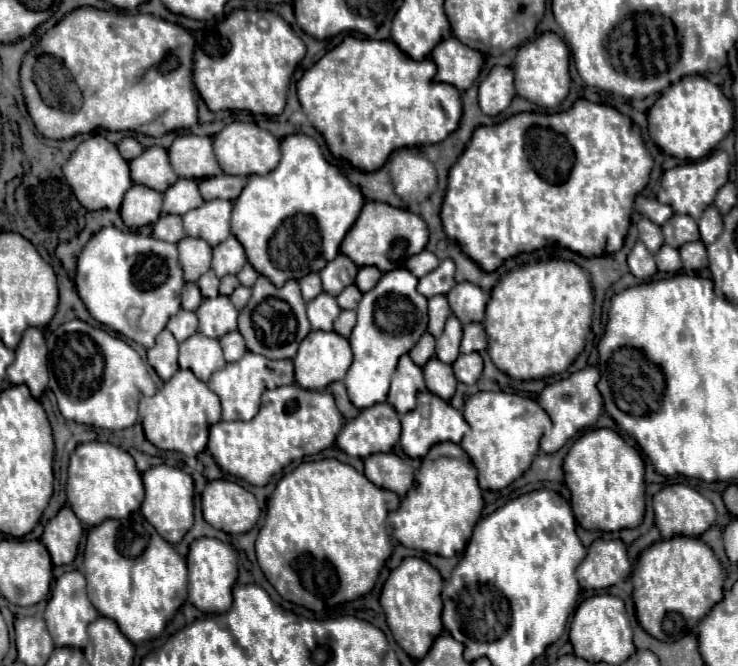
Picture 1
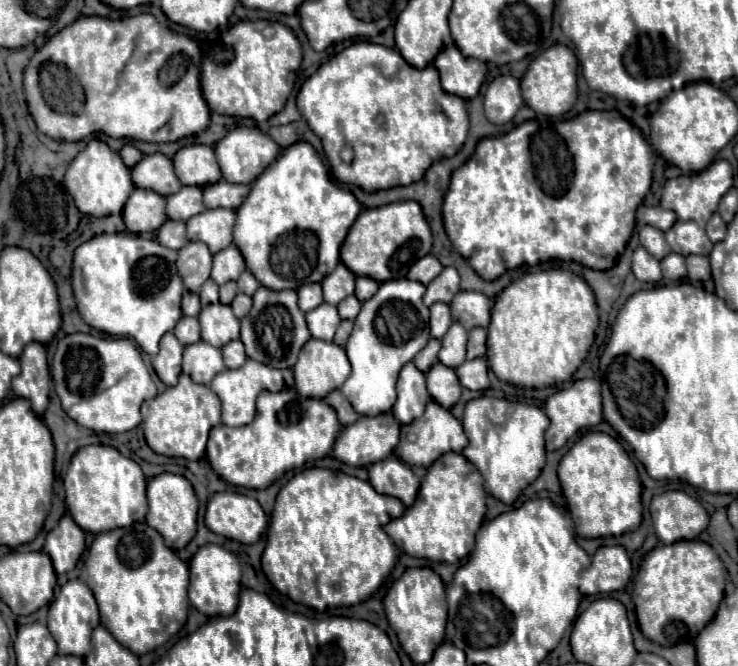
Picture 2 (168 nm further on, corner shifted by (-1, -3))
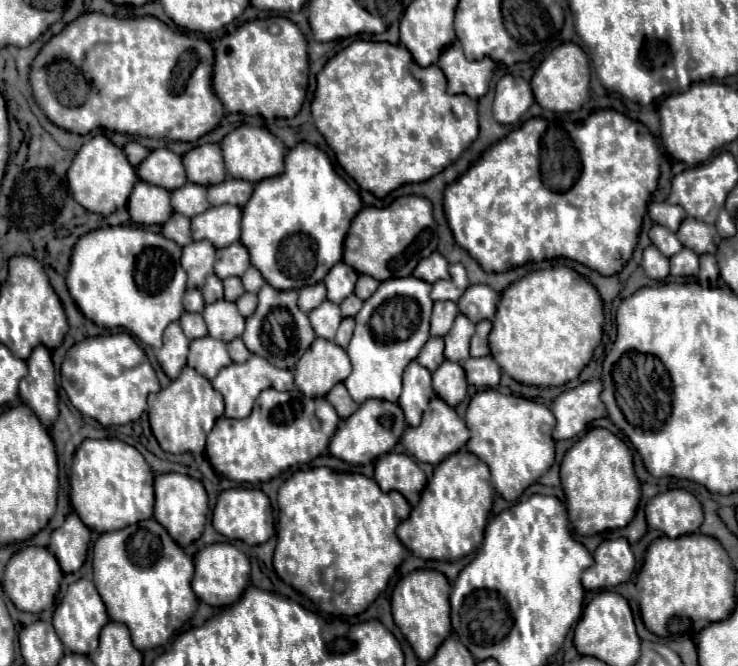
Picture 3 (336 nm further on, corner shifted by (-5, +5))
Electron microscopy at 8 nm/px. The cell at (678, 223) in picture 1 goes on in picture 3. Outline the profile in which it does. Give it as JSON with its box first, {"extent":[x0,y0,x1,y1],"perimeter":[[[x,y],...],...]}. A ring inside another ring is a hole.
{"extent":[676,217,722,255],"perimeter":[[[686,217],[680,223],[680,229],[676,231],[676,237],[684,247],[696,251],[698,255],[716,253],[718,243],[722,239],[714,225],[708,225],[704,221],[696,221],[694,217]]]}

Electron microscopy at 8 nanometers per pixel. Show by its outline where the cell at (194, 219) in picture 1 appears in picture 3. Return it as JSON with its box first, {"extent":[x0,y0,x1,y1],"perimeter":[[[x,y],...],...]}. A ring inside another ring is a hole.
{"extent":[192,205,242,247],"perimeter":[[[236,205],[210,207],[200,217],[192,217],[192,237],[208,239],[216,247],[232,245],[240,239],[240,215],[242,209]]]}

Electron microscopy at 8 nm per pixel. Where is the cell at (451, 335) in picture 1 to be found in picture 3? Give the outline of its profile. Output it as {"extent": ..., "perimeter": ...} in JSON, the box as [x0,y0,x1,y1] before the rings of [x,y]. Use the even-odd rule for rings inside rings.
{"extent":[444,313,474,361],"perimeter":[[[462,313],[456,317],[452,329],[448,331],[448,335],[444,337],[446,349],[444,349],[444,357],[450,361],[464,361],[470,357],[468,349],[470,349],[470,339],[474,333],[474,323],[468,321],[468,317],[464,317]]]}

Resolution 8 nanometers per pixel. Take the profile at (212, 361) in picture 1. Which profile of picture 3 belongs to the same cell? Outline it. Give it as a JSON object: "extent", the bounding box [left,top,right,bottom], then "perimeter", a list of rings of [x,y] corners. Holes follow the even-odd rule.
{"extent":[188,337,232,377],"perimeter":[[[200,337],[200,339],[194,339],[190,343],[190,355],[188,355],[188,367],[196,369],[202,377],[216,377],[216,373],[230,365],[232,359],[228,357],[228,351],[226,351],[226,343],[222,341],[216,341],[212,337]]]}

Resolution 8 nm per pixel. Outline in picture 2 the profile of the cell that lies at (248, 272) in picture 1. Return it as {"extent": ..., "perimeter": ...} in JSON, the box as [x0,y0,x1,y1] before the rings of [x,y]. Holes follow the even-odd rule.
{"extent":[238,271,260,297],"perimeter":[[[244,271],[244,273],[240,275],[240,279],[238,279],[238,289],[240,289],[242,293],[248,293],[248,295],[252,297],[258,287],[260,287],[260,283],[256,281],[256,277],[254,277],[250,271]]]}

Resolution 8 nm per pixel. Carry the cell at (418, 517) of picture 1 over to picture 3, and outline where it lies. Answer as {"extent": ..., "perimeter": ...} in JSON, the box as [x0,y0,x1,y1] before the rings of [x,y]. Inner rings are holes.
{"extent":[396,449,493,561],"perimeter":[[[460,449],[434,467],[420,503],[412,507],[412,513],[404,521],[400,521],[396,535],[414,555],[422,559],[454,561],[466,557],[482,545],[484,525],[493,505],[493,493],[488,465],[484,465],[484,461],[468,449]]]}

